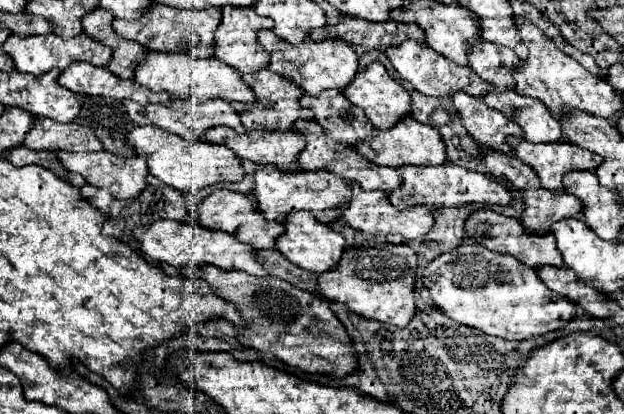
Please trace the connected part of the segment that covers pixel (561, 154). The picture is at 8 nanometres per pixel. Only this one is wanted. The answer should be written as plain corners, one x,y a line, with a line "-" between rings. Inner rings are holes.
521,139
515,149
515,157
533,167
539,173
541,185
549,191
563,189
563,175
571,171
595,171
603,157
581,149
573,143
529,143

